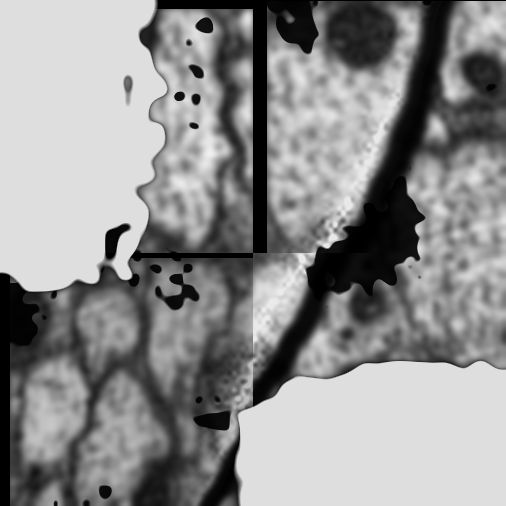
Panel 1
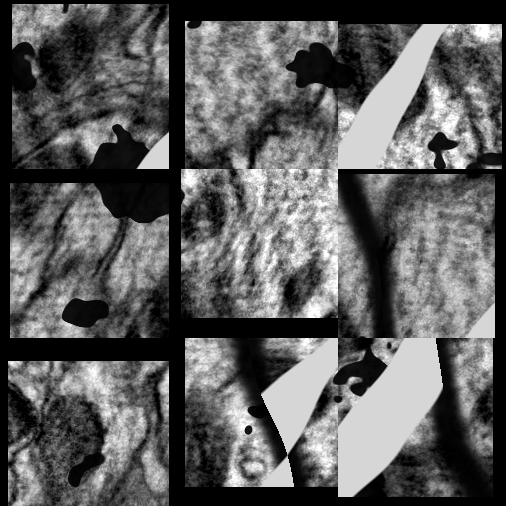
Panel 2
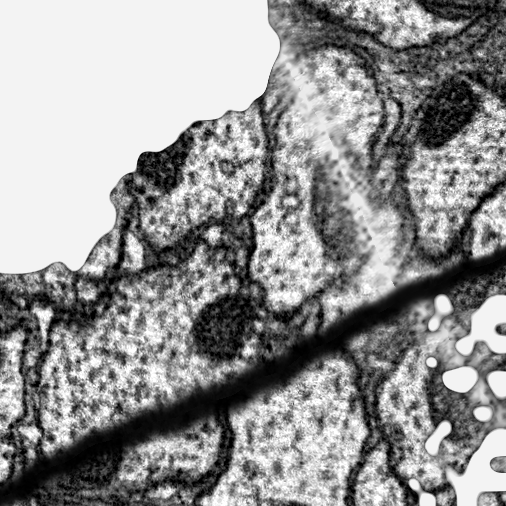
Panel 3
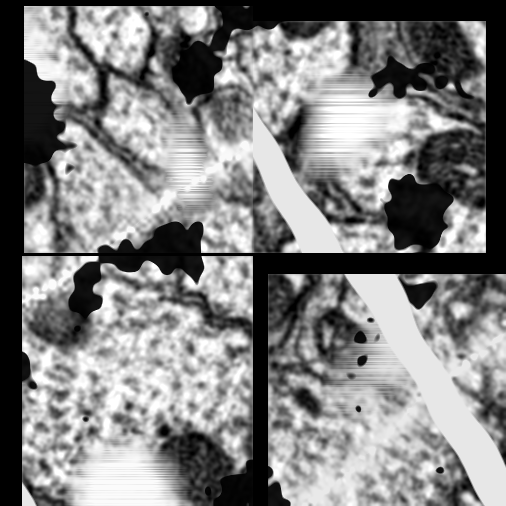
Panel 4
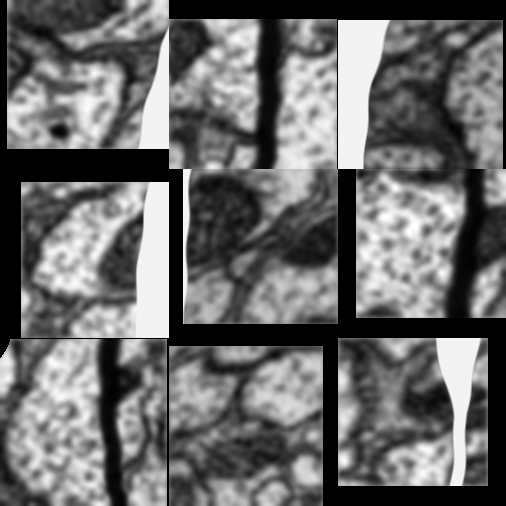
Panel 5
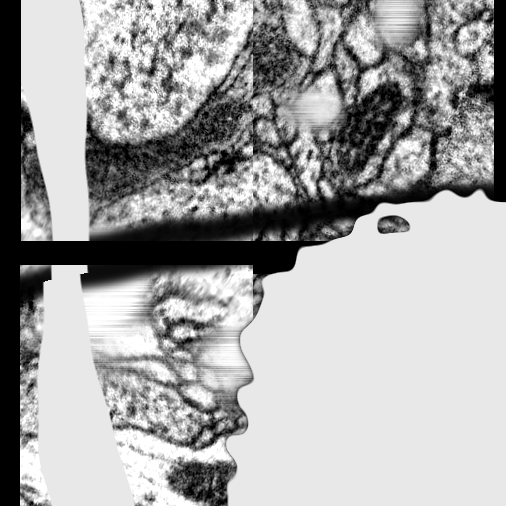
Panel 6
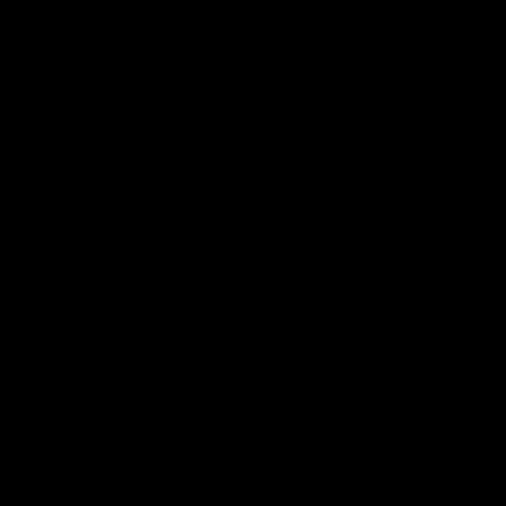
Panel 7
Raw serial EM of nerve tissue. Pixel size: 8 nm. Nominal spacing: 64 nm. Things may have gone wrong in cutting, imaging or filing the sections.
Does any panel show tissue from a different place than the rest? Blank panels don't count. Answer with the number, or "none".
6

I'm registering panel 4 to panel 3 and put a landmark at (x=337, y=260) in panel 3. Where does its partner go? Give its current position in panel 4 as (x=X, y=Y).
(x=34, y=189)

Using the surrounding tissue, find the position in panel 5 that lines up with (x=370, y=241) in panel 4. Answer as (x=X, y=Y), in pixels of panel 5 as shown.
(x=95, y=110)

